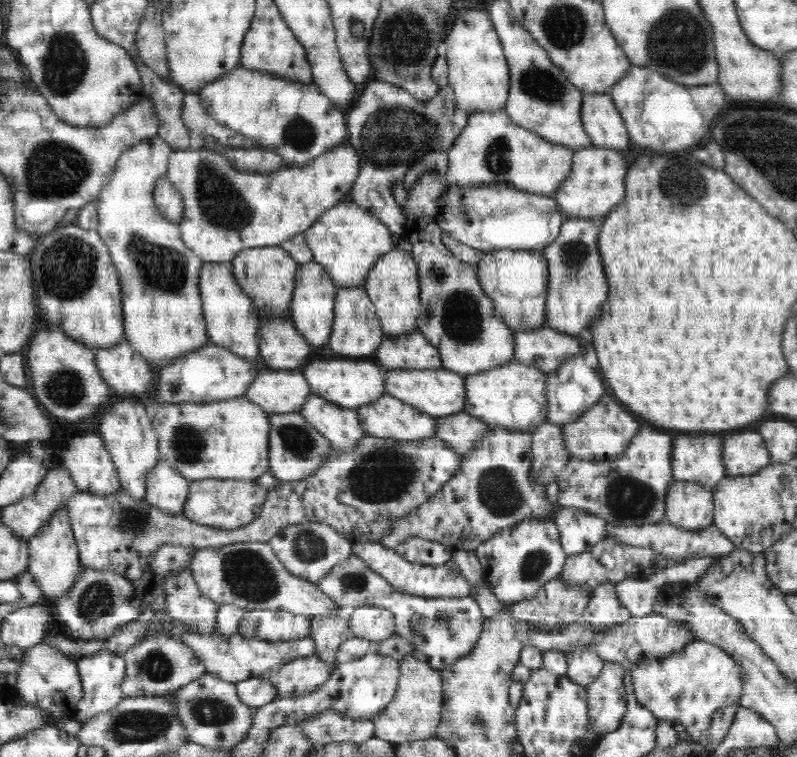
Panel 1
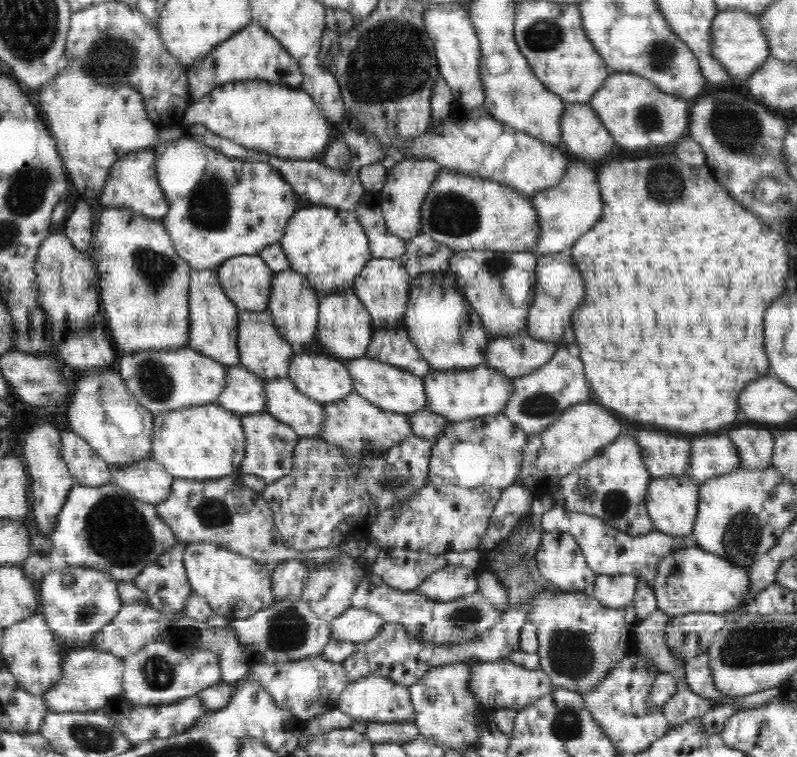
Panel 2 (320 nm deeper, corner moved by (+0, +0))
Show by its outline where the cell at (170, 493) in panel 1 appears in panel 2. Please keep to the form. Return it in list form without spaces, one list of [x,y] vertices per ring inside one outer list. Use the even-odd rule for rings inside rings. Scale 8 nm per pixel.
[[[151,458],[111,467],[112,482],[143,503],[156,504],[171,491],[175,479],[161,464]]]

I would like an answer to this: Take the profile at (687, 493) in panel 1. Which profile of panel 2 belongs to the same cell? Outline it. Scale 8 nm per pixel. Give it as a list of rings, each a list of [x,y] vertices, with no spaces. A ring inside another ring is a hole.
[[[685,474],[653,477],[647,488],[646,508],[656,531],[676,537],[692,533],[699,505],[699,486],[700,484]]]

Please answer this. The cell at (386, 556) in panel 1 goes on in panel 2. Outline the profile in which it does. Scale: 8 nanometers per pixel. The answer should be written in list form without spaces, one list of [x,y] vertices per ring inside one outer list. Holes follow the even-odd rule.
[[[447,565],[430,574],[416,591],[430,600],[451,602],[478,591],[477,578],[477,570]]]

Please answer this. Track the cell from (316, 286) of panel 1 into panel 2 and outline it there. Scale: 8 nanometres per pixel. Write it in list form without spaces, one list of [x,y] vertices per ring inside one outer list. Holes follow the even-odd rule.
[[[288,268],[273,274],[267,308],[273,316],[278,333],[292,345],[294,354],[302,353],[304,346],[317,338],[319,300],[315,289],[309,287],[307,277],[299,272]]]

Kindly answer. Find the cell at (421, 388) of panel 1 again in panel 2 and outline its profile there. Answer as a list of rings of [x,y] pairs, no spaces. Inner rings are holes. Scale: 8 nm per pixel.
[[[367,356],[352,360],[352,362],[347,360],[346,365],[350,378],[352,378],[354,391],[381,409],[407,415],[425,408],[425,390],[421,377]]]

